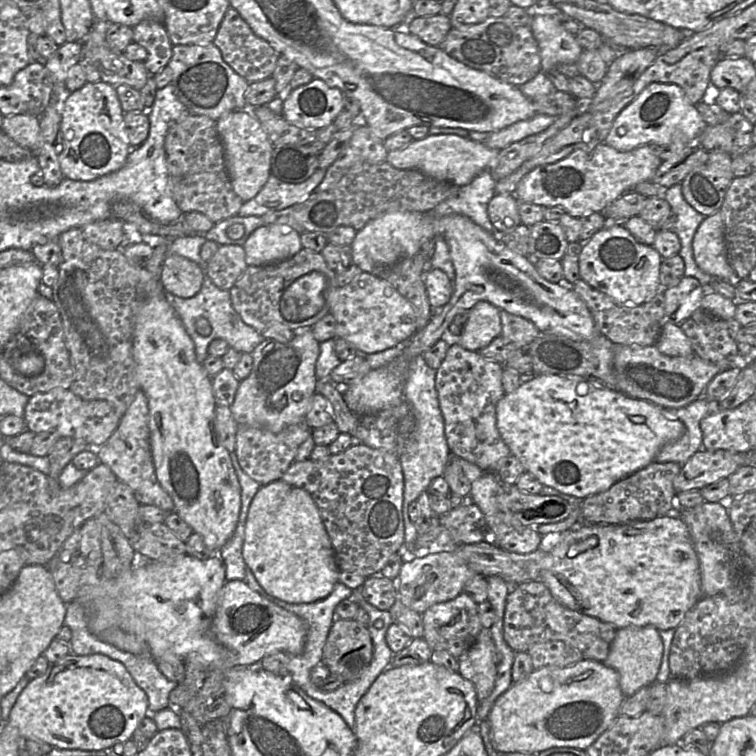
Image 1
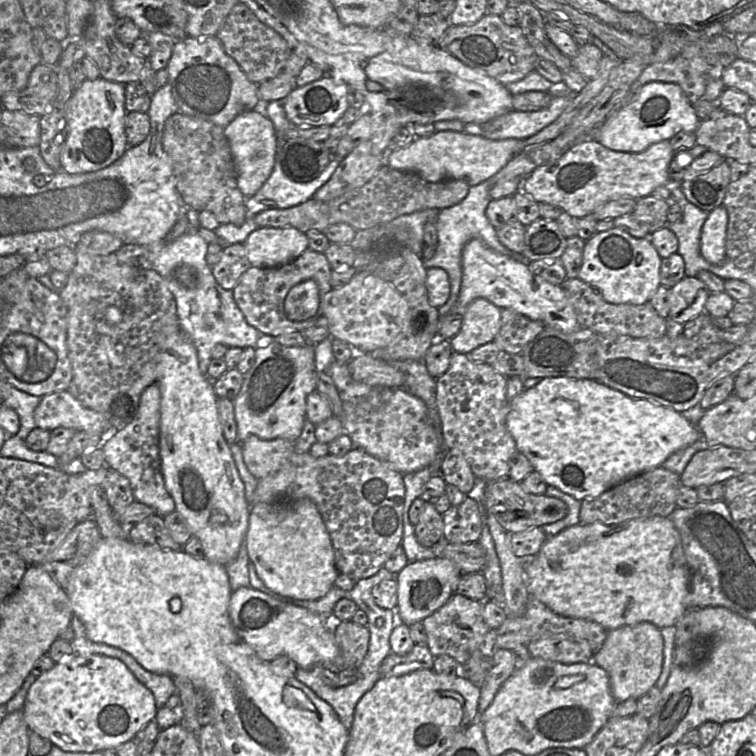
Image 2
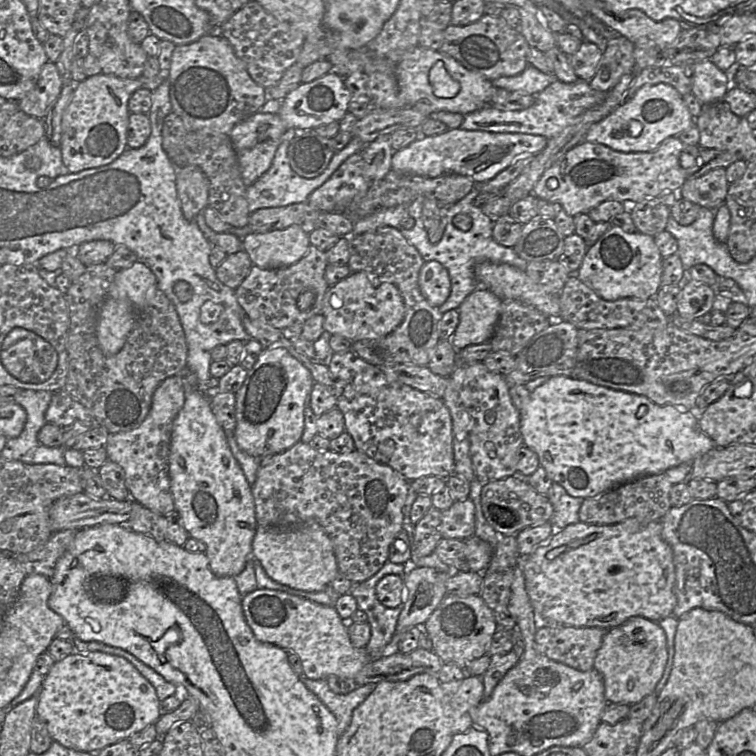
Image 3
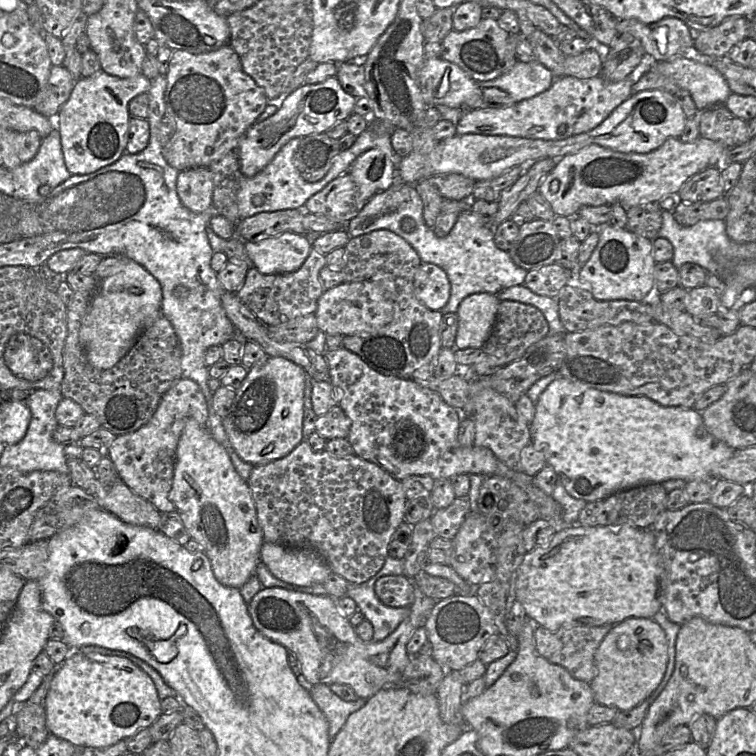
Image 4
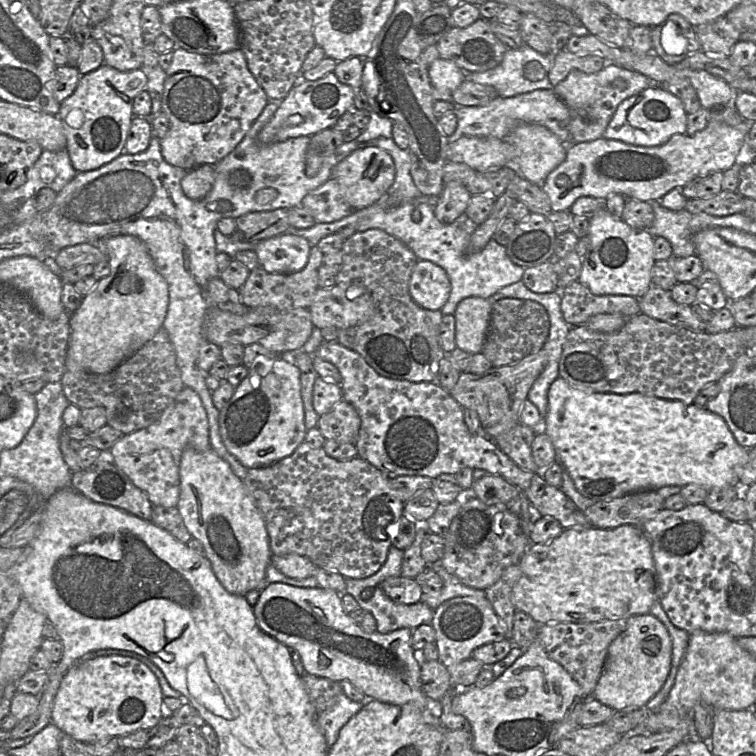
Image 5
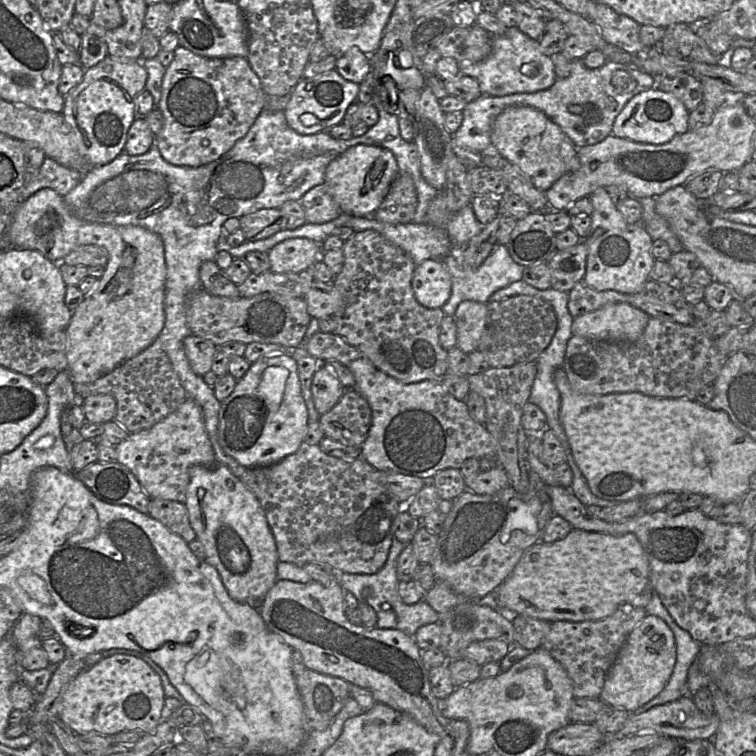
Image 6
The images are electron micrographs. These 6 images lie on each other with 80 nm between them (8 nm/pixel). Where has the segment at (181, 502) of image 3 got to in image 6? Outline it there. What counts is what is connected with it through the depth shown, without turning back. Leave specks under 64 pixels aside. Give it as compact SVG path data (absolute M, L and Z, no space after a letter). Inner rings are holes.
M225 464L192 466L185 505L197 539L206 551L205 561L218 571L229 596L238 602L261 599L278 581L277 546L264 510L255 495Z

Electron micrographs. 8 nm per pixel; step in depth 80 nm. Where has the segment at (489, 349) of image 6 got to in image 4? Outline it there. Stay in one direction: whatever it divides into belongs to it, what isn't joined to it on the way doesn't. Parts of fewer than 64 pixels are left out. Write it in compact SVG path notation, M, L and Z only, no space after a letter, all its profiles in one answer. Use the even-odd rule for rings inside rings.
M500 301L494 325L483 346L483 351L498 358L504 367L520 359L531 345L547 336L548 333L548 322L538 308L517 301Z

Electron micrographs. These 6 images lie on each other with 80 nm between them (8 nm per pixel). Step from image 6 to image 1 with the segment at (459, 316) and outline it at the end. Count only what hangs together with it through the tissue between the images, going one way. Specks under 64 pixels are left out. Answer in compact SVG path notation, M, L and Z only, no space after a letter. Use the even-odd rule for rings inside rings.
M487 301L477 302L469 311L458 344L471 351L479 351L501 335L500 309Z

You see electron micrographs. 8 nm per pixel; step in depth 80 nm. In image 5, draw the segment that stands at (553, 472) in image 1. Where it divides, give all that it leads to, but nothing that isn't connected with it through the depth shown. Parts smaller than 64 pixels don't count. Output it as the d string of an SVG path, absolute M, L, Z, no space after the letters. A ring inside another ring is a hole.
M558 377L548 391L545 433L556 451L557 462L568 472L579 493L594 500L611 500L626 494L663 486L697 484L706 489L739 485L738 467L748 460L750 448L741 446L724 418L705 407L641 393L586 392Z

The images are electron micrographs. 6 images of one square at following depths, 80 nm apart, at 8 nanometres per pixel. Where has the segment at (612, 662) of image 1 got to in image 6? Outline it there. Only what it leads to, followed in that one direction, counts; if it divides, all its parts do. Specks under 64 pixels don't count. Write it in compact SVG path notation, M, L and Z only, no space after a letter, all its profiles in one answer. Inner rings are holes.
M647 613L627 636L606 676L599 699L613 707L637 712L664 689L675 663L676 643L673 631L662 618Z

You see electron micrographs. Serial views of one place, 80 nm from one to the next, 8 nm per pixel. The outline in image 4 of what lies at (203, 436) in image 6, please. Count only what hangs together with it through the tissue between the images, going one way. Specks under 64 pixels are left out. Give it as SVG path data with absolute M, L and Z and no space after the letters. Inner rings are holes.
M182 377L161 398L151 419L132 433L118 435L105 454L116 466L123 482L137 495L148 500L161 512L175 510L171 499L176 451L189 418L208 428L208 406L200 386Z

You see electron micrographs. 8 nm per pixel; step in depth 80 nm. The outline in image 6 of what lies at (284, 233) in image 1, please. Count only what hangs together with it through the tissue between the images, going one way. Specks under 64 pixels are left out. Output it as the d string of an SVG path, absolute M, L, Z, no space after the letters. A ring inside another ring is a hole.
M307 238L284 240L267 253L270 271L274 273L299 273L314 265L323 253L321 245Z

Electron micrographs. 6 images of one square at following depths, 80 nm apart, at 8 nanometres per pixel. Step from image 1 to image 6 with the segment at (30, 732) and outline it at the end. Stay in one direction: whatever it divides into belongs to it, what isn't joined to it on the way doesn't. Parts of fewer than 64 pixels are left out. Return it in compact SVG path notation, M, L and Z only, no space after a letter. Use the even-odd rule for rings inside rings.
M123 654L103 658L68 685L58 717L75 733L152 732L162 720L165 694L160 676L144 660Z

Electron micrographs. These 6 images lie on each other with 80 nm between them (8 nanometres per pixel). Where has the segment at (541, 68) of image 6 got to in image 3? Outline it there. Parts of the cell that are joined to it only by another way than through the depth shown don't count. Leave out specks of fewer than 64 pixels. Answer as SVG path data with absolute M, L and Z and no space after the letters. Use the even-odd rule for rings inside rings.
M533 66L528 67L518 75L500 77L492 81L496 88L512 92L537 95L554 82L552 74L546 74Z

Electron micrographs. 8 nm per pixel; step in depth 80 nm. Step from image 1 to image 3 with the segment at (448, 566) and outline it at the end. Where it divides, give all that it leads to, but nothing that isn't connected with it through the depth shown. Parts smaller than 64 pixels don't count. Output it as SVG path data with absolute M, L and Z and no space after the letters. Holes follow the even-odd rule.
M410 565L403 576L405 602L389 644L382 650L386 657L399 652L399 642L413 627L422 627L433 611L447 595L445 586L450 574L441 573L430 567Z

